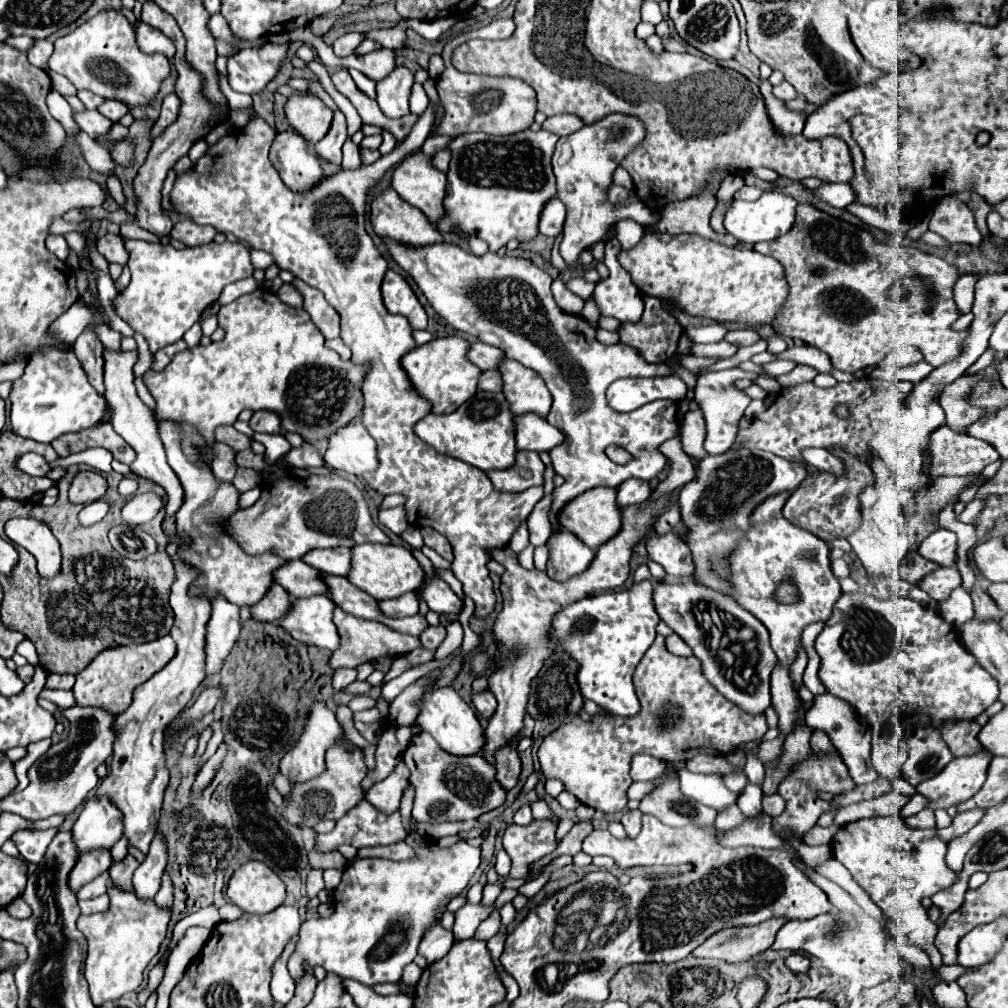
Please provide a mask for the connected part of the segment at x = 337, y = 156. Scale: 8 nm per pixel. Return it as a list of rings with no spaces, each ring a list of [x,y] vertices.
[[[334,110],[334,120],[328,134],[314,144],[314,150],[320,158],[340,164],[342,162],[342,144],[346,140],[346,116],[340,110]]]

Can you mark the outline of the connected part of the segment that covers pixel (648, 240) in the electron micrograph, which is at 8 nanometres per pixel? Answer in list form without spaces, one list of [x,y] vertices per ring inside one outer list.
[[[644,230],[642,240],[630,250],[620,250],[618,260],[620,266],[630,274],[632,282],[640,288],[640,292],[656,298],[668,298],[680,304],[682,310],[690,316],[702,316],[716,322],[742,322],[748,326],[770,324],[788,296],[784,268],[774,258],[758,254],[752,248],[728,248],[698,234],[670,236]]]

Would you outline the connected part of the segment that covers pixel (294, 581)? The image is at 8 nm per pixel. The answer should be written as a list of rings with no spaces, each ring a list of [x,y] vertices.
[[[292,560],[274,572],[274,582],[282,584],[294,598],[310,598],[316,594],[328,594],[324,576],[316,568],[302,560]]]

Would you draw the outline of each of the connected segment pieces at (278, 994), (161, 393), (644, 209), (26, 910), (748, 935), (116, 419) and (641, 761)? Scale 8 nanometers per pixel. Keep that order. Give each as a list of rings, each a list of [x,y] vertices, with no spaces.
[[[292,938],[292,942],[286,946],[284,954],[276,960],[276,964],[272,966],[272,982],[270,982],[270,992],[272,998],[278,1002],[278,1006],[284,1006],[292,1000],[294,996],[294,980],[290,980],[290,974],[286,970],[286,962],[290,952],[294,952],[298,938]]]
[[[258,288],[222,306],[218,326],[226,332],[222,342],[184,350],[174,356],[166,370],[148,370],[144,374],[144,382],[156,400],[156,416],[160,420],[166,418],[192,424],[208,444],[214,444],[216,428],[232,426],[242,410],[272,410],[282,416],[284,432],[298,432],[306,442],[318,442],[322,438],[330,438],[336,428],[348,424],[362,412],[360,384],[366,368],[360,368],[352,362],[342,362],[334,350],[324,348],[324,336],[312,324],[308,312],[284,304],[266,288]]]
[[[612,114],[604,120],[584,126],[582,130],[562,136],[556,142],[554,154],[552,154],[552,168],[558,182],[558,198],[566,204],[568,216],[564,224],[564,240],[560,244],[560,256],[564,262],[572,264],[580,256],[582,250],[586,250],[590,244],[604,238],[606,230],[622,220],[622,218],[634,218],[638,224],[656,224],[660,220],[658,212],[652,212],[646,204],[630,204],[624,208],[616,208],[606,200],[606,190],[612,182],[612,172],[618,168],[620,160],[632,152],[636,144],[644,138],[644,126],[634,116],[624,114]]]
[[[16,898],[10,906],[8,906],[8,914],[14,916],[14,918],[28,918],[32,914],[30,906],[22,900],[22,898]]]
[[[772,918],[748,928],[728,928],[710,936],[702,946],[698,946],[692,956],[698,958],[718,958],[726,962],[744,962],[756,954],[768,950],[774,942],[774,934],[786,920]]]
[[[104,348],[104,384],[106,384],[104,396],[106,396],[106,402],[108,402],[110,412],[112,412],[110,424],[136,452],[136,460],[130,466],[130,470],[134,474],[138,474],[140,478],[146,478],[146,480],[150,480],[150,482],[154,482],[166,490],[166,496],[168,496],[168,504],[164,506],[164,510],[166,510],[164,520],[166,520],[168,516],[176,516],[176,512],[180,510],[180,504],[184,504],[184,490],[180,488],[180,482],[176,480],[176,474],[172,472],[172,468],[168,468],[166,452],[164,452],[164,446],[158,438],[158,432],[156,432],[154,414],[136,394],[134,372],[132,372],[132,366],[136,364],[136,360],[138,360],[136,350],[134,352],[122,352],[122,350]]]
[[[636,754],[636,758],[632,760],[632,780],[638,782],[638,780],[652,780],[652,778],[658,778],[662,772],[664,772],[666,764],[654,756],[648,756],[648,754]]]

